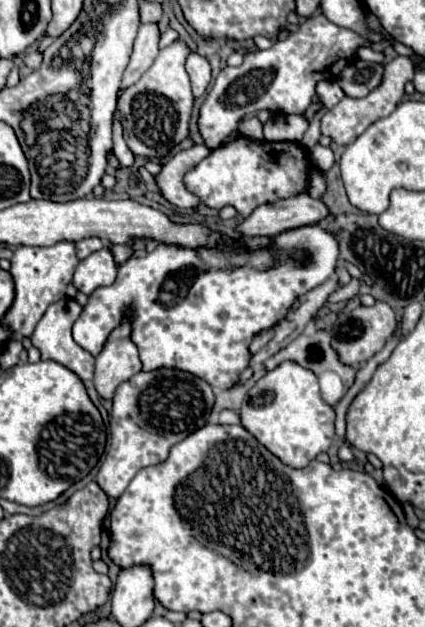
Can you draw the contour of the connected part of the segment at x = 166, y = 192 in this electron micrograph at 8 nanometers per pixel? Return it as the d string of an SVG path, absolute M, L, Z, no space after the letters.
M194 145L186 151L180 151L178 155L174 155L168 163L162 165L160 175L156 177L156 183L162 191L162 195L176 207L182 209L194 209L200 199L198 195L190 193L184 185L184 175L188 171L192 171L204 157L208 157L212 153L210 147L206 145Z

